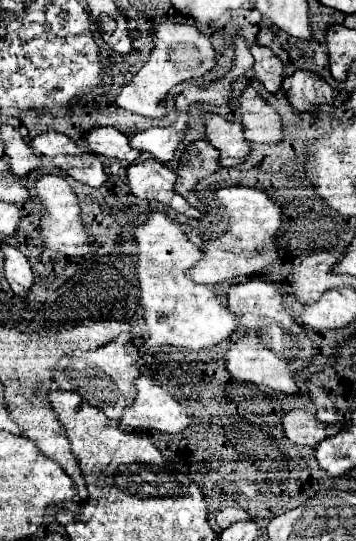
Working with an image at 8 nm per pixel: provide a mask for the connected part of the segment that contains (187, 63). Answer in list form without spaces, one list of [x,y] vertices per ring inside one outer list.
[[[162,22],[150,32],[150,36],[152,36],[152,44],[154,44],[154,48],[150,50],[150,58],[134,74],[134,80],[122,86],[114,104],[118,108],[124,108],[134,114],[162,118],[164,116],[162,100],[172,90],[172,86],[186,82],[186,80],[200,78],[202,74],[206,74],[214,66],[216,54],[212,50],[210,40],[202,32],[198,32],[194,26],[188,26],[188,24]]]

